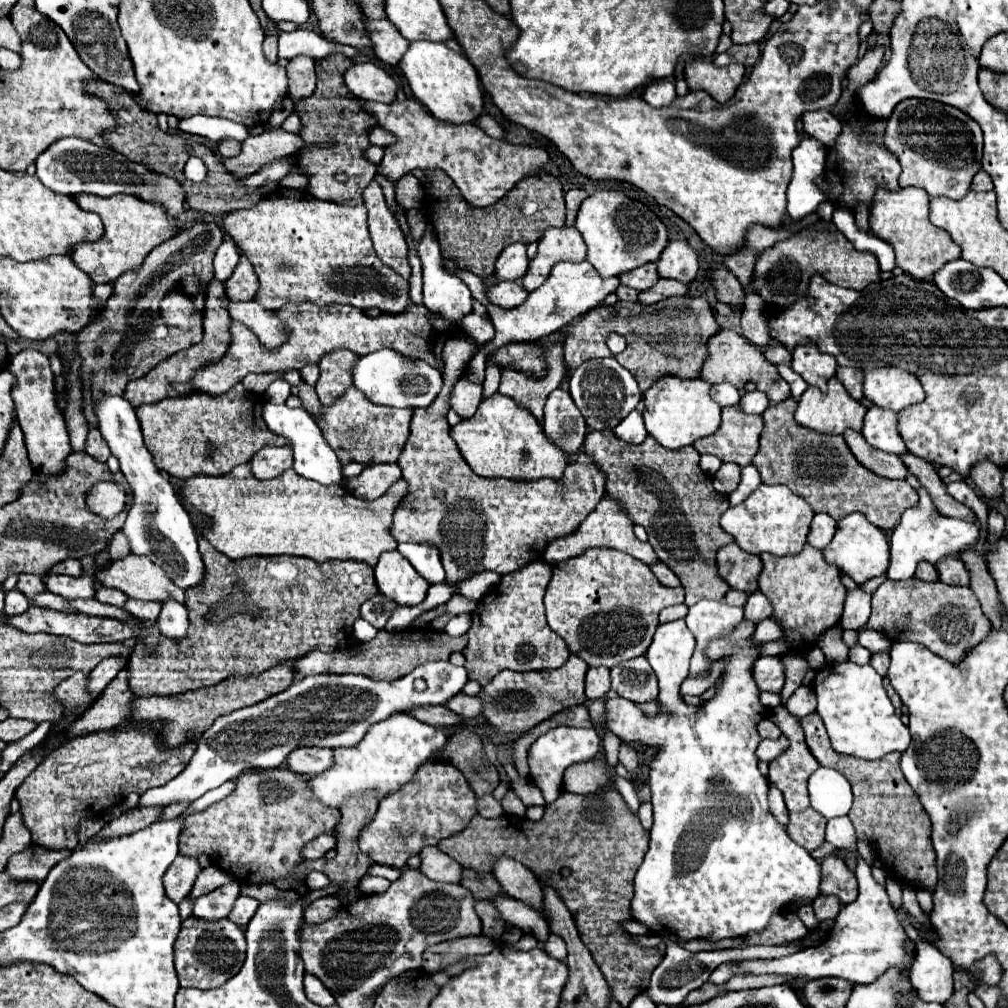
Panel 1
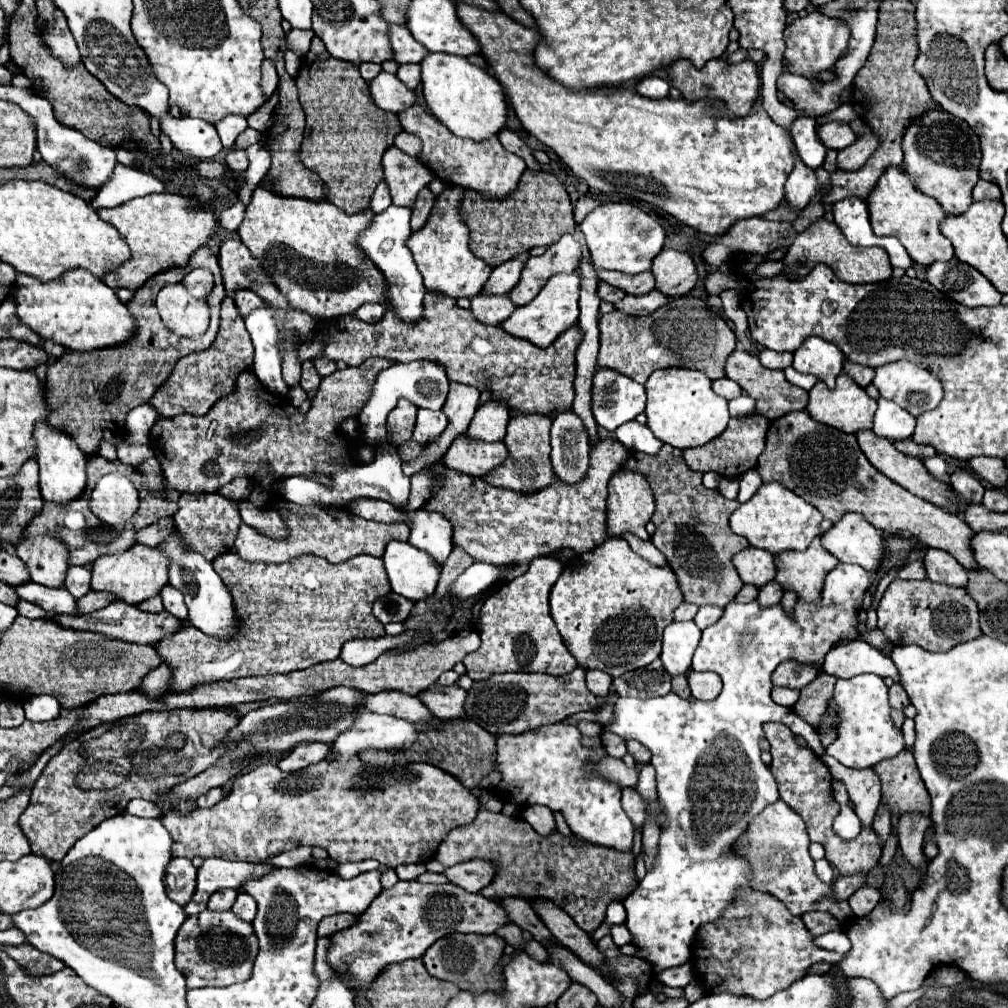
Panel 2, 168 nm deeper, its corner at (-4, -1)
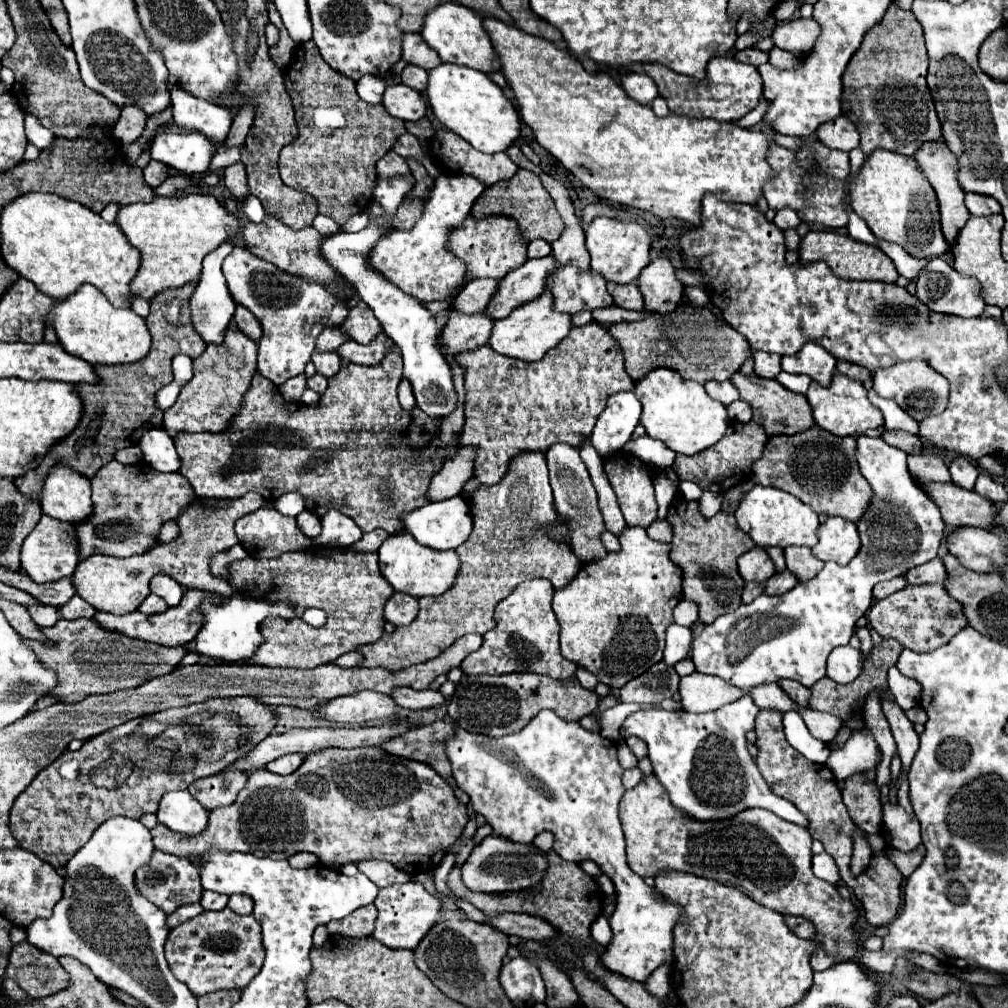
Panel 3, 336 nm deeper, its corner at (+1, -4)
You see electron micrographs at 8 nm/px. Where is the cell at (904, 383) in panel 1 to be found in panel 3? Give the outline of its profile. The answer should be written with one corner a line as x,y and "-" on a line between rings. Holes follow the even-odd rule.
911,359
903,363
895,363
887,369
877,369
873,377
873,389
887,399
895,399
903,411
907,411
915,421
923,421
929,415
939,415
947,407
949,399
949,381
929,367
921,359

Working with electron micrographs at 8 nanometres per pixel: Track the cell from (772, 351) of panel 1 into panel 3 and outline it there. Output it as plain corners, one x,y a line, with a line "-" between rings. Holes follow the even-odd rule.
753,351
753,361
755,361
755,375
757,377
775,379
781,373
781,355

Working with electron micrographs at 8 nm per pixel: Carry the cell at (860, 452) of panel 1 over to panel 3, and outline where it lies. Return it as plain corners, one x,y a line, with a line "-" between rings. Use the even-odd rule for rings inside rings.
929,483
925,493
941,509
943,521
953,529
965,525
989,529
997,525
997,505
977,495
977,491
965,491
953,483

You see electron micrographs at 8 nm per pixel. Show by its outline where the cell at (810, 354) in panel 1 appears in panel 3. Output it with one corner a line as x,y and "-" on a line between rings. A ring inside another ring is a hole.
805,343
797,355
783,357
781,365
783,365
783,371
787,373
803,373
803,375
809,375
813,381
817,381
819,385
829,387
831,377
835,373
837,359
821,345

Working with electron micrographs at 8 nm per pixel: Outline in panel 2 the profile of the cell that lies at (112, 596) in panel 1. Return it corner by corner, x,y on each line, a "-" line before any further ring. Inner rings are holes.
90,590
86,596
82,596
78,600
78,614
90,614
94,610
100,610
104,606
108,606
110,602
116,602
118,598
110,592
96,592
96,590

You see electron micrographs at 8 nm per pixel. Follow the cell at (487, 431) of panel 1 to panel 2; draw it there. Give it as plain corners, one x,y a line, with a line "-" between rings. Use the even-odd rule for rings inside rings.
466,432
456,436
446,452
446,466
466,472
470,476
486,476
486,472
498,468
508,456
508,448
502,440
486,442
470,438

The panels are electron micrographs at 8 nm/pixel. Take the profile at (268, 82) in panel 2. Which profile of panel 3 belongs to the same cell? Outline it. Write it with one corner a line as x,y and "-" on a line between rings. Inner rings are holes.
243,107
233,119
231,131
229,131
227,141
225,141
225,149
241,147
245,143
245,137
247,137
247,131
249,131
251,123
253,123
253,107

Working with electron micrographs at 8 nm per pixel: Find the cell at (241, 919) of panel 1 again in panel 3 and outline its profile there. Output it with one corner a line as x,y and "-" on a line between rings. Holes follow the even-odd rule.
231,895
227,907
239,915
249,915
253,911
253,901
247,895

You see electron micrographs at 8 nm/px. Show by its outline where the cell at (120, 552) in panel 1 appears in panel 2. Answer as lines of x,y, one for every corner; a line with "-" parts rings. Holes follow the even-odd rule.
164,518
156,524
150,524
142,530
136,532
136,542
138,544
146,544
146,546
156,546
158,540
162,540
164,536
168,536
168,532
172,530
172,520
170,518

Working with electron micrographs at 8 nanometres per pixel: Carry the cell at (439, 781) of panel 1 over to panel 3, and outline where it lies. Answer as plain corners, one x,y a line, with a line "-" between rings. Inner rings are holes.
359,747
323,749
319,753
311,753
305,757
303,765
287,777
279,777
267,769
253,771
245,789
239,793
233,805
211,811
209,827
201,835
185,837
169,831
163,825
157,825
151,829
151,837
155,849
179,857
197,859
209,847
255,853
257,857
273,859
289,859
299,851
309,851
317,855
325,865
345,865
361,859
383,859
409,875
417,875
423,871
435,871
439,867
441,859
457,841
465,825
467,807
457,803
451,785
441,775
437,775
433,767
395,755
391,757
387,751
381,751
381,747

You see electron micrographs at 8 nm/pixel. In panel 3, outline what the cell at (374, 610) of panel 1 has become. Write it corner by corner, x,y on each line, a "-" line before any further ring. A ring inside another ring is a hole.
393,593
391,599
385,605
385,619
391,621
395,627
409,625
417,617
419,599
405,595
405,593

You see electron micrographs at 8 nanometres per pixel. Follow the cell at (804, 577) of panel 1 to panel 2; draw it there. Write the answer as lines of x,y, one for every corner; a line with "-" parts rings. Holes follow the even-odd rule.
816,538
804,552
782,552
776,556
776,582
782,590
796,592
798,600
820,604
822,584
830,570
838,566
838,560
826,552

